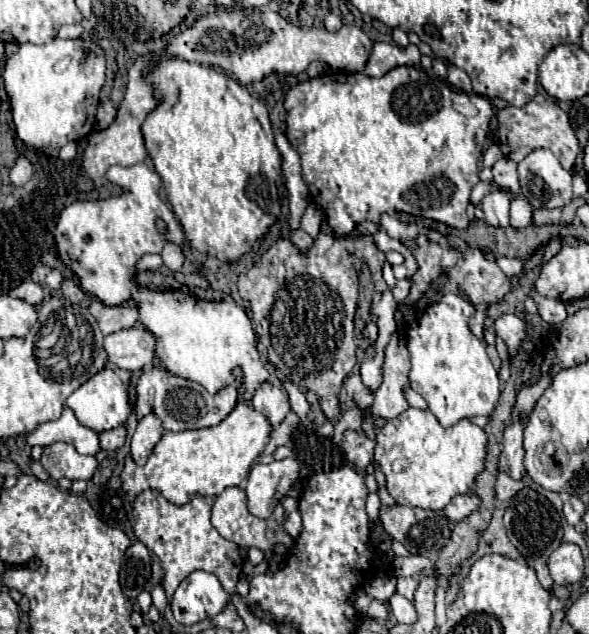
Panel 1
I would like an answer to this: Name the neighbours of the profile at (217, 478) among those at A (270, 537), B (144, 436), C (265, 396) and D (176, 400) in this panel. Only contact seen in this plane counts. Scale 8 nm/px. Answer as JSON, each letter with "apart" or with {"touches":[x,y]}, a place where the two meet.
{"A":{"touches":[226,488]},"B":{"touches":[148,455]},"C":{"touches":[262,414]},"D":{"touches":[203,427]}}

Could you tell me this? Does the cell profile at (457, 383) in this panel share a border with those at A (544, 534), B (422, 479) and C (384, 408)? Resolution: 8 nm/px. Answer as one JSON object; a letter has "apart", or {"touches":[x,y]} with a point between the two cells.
{"A":"apart","B":{"touches":[441,424]},"C":{"touches":[409,359]}}

